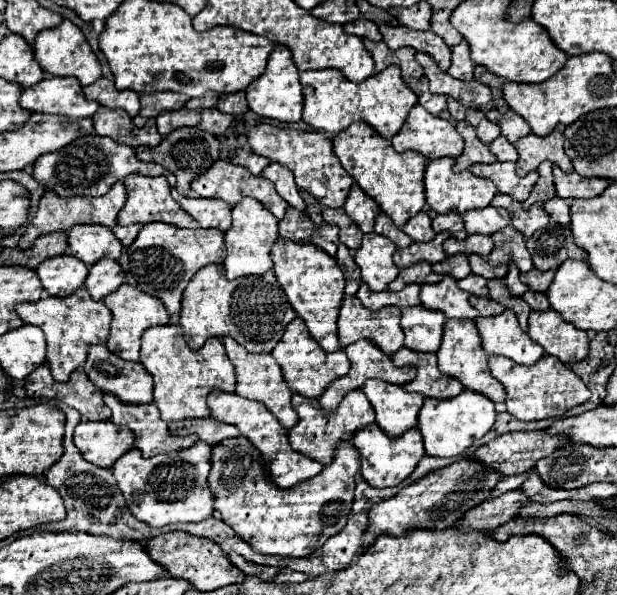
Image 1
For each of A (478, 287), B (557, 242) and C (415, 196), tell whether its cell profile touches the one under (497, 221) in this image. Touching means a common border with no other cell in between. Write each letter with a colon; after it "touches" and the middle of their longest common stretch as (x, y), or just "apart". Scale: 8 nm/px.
A: apart
B: apart
C: apart

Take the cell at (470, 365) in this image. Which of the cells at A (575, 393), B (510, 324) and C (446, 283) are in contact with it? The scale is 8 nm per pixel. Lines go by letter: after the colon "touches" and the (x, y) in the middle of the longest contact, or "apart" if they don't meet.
A: touches (496, 378)
B: touches (480, 338)
C: touches (460, 317)

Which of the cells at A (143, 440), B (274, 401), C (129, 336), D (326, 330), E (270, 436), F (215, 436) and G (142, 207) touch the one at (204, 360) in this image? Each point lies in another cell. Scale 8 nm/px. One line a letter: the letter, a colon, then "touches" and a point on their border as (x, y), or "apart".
A: touches (159, 412)
B: touches (230, 362)
C: touches (144, 331)
D: apart
E: touches (210, 393)
F: touches (188, 417)
G: apart

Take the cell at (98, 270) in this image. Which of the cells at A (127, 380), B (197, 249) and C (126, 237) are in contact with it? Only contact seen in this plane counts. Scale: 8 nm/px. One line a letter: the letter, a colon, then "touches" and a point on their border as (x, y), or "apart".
A: apart
B: touches (122, 269)
C: apart

